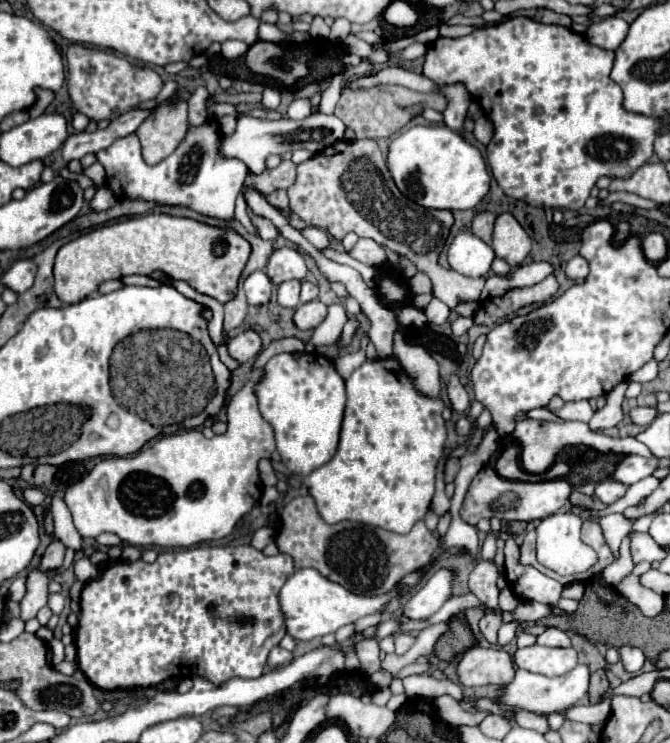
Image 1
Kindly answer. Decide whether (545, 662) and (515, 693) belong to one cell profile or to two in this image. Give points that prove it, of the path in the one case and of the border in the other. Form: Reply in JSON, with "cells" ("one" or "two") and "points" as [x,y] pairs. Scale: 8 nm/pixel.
{"cells":"two","points":[[517,669],[529,670],[530,672],[543,674],[544,676],[556,677],[567,674],[568,672],[570,672],[570,670],[573,670],[579,663]]}

